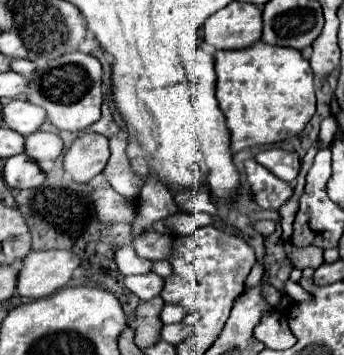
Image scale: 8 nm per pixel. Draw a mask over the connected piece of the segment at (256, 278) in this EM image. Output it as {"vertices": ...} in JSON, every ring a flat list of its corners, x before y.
{"vertices":[[256,262,245,281,245,288,256,286,261,280,264,271,264,267]]}

